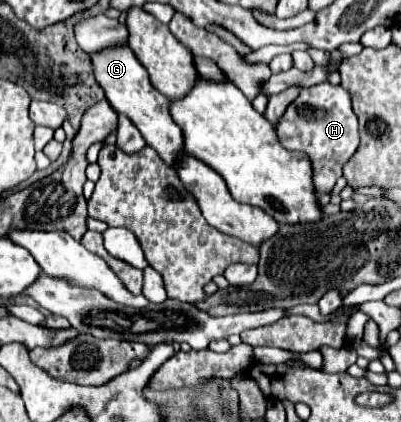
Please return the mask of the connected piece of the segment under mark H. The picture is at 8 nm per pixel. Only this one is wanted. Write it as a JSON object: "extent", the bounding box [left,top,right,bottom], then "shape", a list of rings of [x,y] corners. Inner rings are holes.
{"extent":[276,81,360,193],"shape":[[[328,81],[302,89],[298,99],[282,115],[276,135],[284,149],[302,151],[308,155],[312,163],[314,187],[320,193],[332,191],[332,187],[336,185],[336,179],[342,177],[344,163],[356,153],[360,145],[358,119],[352,111],[350,93],[342,85],[334,87]]]}

